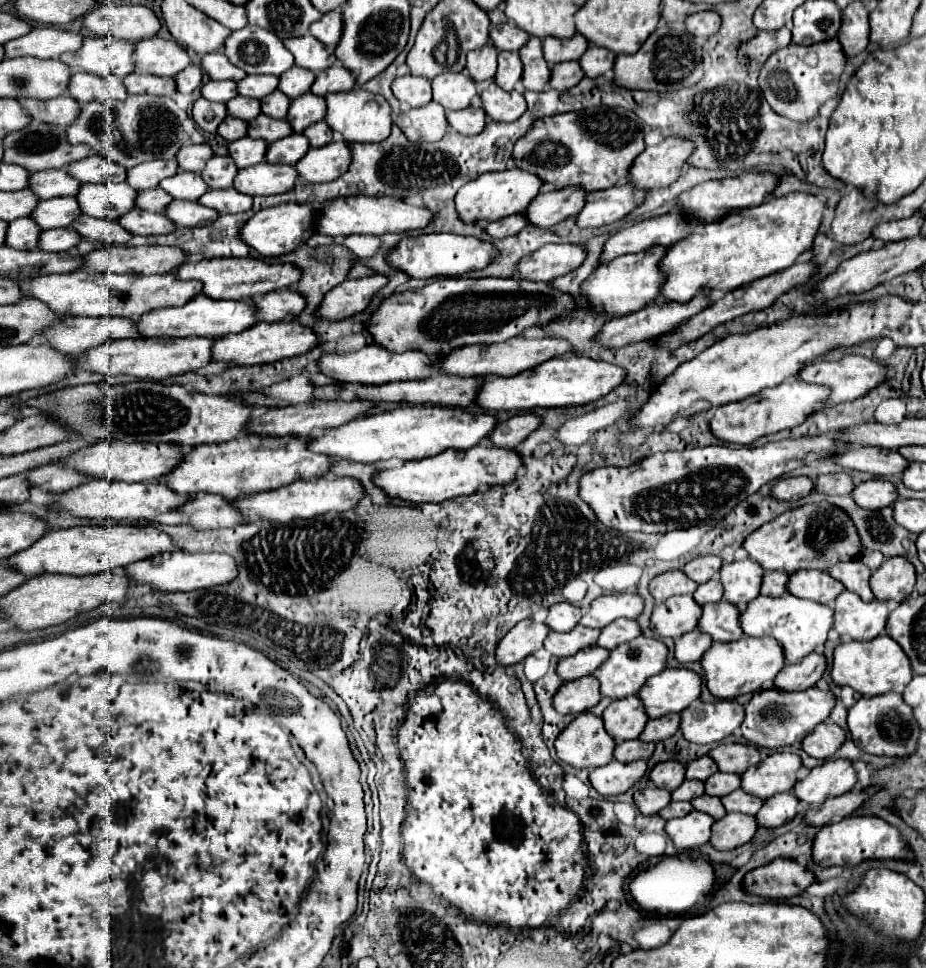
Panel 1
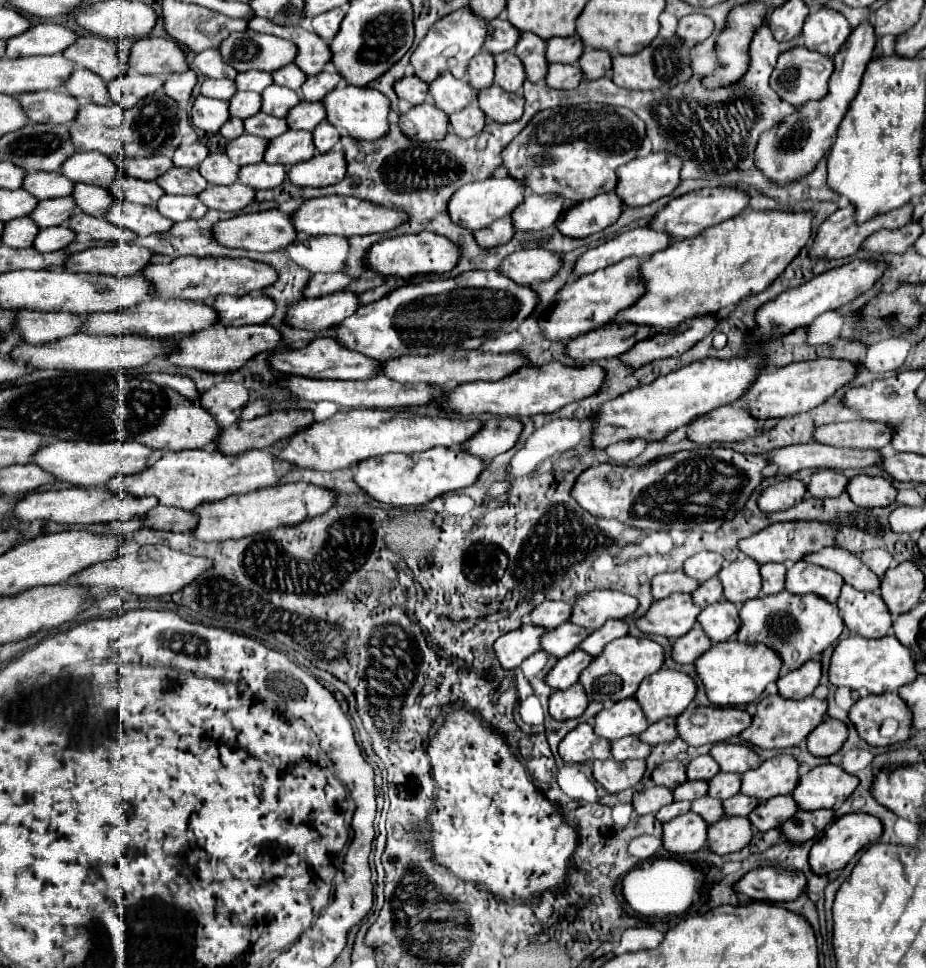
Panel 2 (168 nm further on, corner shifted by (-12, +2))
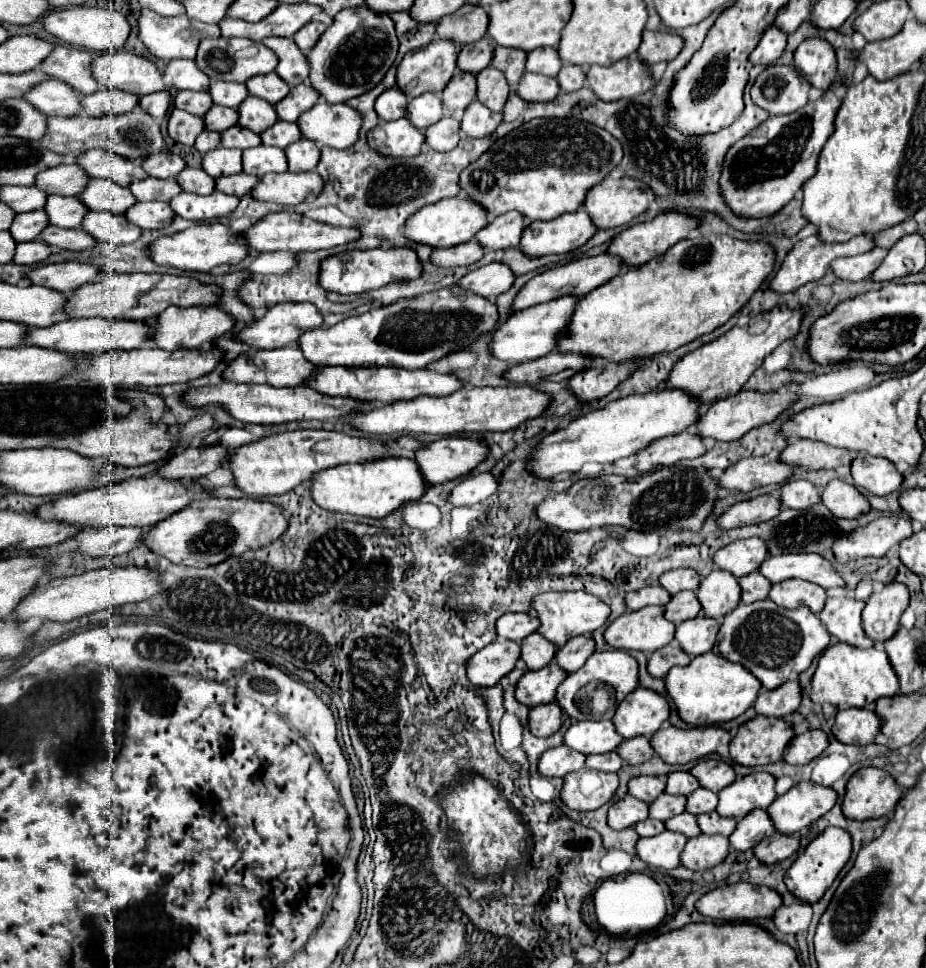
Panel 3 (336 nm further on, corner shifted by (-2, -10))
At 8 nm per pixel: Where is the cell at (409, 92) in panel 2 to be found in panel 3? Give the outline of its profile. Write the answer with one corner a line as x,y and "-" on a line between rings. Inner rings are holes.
390,88
384,90
374,104
374,110
378,114
380,120
390,122
390,120
398,120
404,118
404,108
408,106
408,98
398,90
398,88

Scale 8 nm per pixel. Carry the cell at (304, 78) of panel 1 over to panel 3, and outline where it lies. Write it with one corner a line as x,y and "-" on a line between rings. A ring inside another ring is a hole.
268,72
264,76
254,76
252,80
246,80
246,88
250,96
258,96
270,104
280,102
288,94
288,84
276,76
276,72

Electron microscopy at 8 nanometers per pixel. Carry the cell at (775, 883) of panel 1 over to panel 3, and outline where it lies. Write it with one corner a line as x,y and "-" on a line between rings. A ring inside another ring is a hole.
746,882
720,886
706,892
698,902
696,910
714,920
758,920
770,918
782,904
778,892
764,886
752,886

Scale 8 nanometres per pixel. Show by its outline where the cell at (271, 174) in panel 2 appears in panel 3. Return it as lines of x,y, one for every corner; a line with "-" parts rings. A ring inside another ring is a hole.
244,172
216,178
216,190
224,192
224,194
238,196
238,198
246,196
254,188
254,184
258,184
258,178
250,176
250,174
244,174

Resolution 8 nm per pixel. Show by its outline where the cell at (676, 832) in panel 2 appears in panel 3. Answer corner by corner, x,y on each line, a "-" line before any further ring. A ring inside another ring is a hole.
662,832
650,838
638,838
636,842
636,856
658,868
676,868
680,866
680,850
684,850
686,836
678,832

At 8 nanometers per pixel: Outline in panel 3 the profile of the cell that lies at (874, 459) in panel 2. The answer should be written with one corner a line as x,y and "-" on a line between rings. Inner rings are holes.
768,456
760,458
744,458
730,468
716,480
718,488
730,492
750,492
760,486
768,484
782,484
786,482
796,468
788,468
780,464
780,460
770,460

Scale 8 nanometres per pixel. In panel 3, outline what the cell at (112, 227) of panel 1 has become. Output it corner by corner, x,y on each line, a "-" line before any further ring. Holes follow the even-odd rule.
46,226
38,240
44,240
48,246
56,246
60,250
88,250
96,246
96,240
92,236
88,236
88,232
84,232
82,228
58,228
58,226

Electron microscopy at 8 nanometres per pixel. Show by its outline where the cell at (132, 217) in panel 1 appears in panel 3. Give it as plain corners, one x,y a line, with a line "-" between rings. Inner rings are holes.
92,212
82,220
82,230
94,236
98,242
112,242
112,244
128,244
140,238
140,228
128,224
124,216
112,216
112,212

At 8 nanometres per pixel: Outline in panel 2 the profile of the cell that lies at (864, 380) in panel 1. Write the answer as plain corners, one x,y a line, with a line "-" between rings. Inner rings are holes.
818,358
808,362
792,362
788,366
768,366
754,386
742,396
752,416
758,420
780,420
784,416
794,416
800,412
810,412
830,400
840,388
850,384
858,376
858,364
850,360
836,360
836,358

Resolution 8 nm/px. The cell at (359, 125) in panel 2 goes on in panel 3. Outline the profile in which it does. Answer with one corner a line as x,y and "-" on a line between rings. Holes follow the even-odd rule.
318,100
298,118
296,124
304,138
344,150
358,140
362,116
346,104
328,104
326,100

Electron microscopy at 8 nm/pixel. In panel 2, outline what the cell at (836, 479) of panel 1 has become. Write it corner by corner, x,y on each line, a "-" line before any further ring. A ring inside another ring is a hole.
818,470
812,474
808,484
808,492
816,498
836,498
846,492
848,478
838,470

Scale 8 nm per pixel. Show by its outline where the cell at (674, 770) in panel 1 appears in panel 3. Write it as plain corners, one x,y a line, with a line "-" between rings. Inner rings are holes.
636,776
636,778
632,778
628,782
628,794
650,804
652,800
656,800
664,792
664,786
666,784
660,778
654,778
654,776

